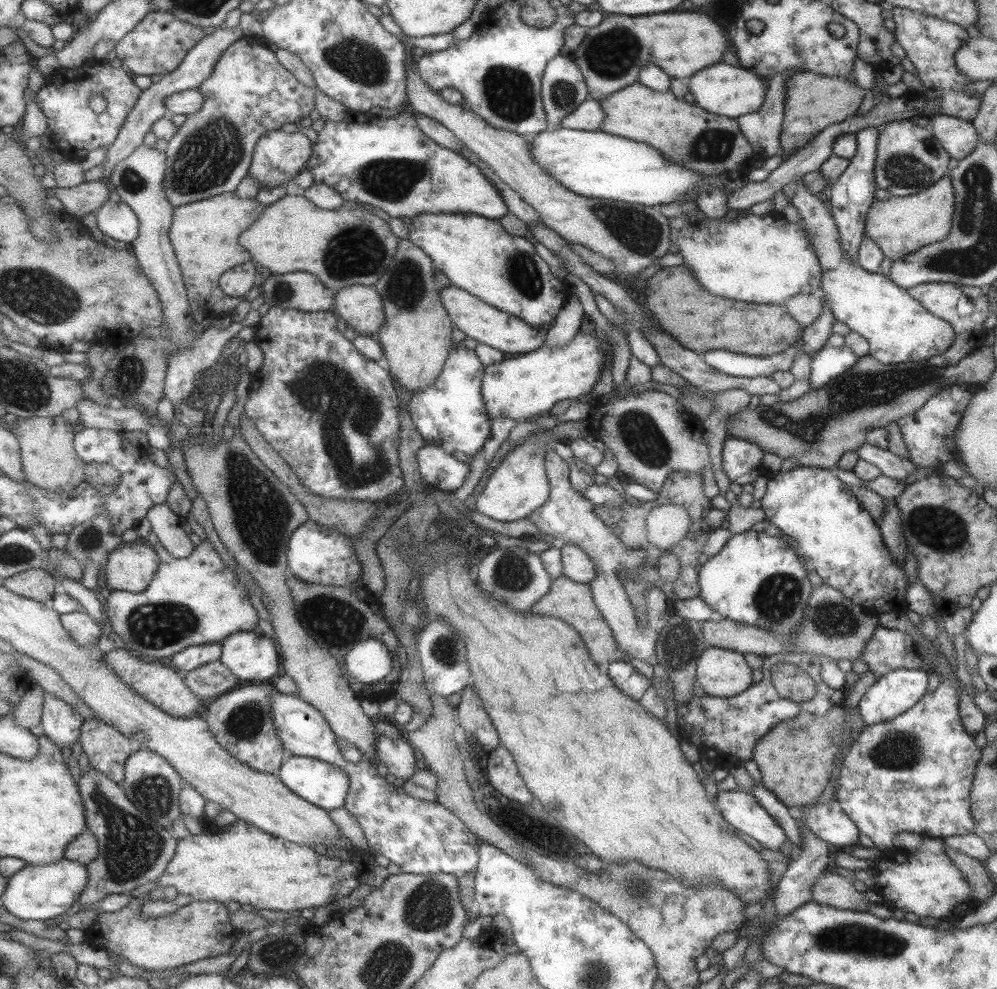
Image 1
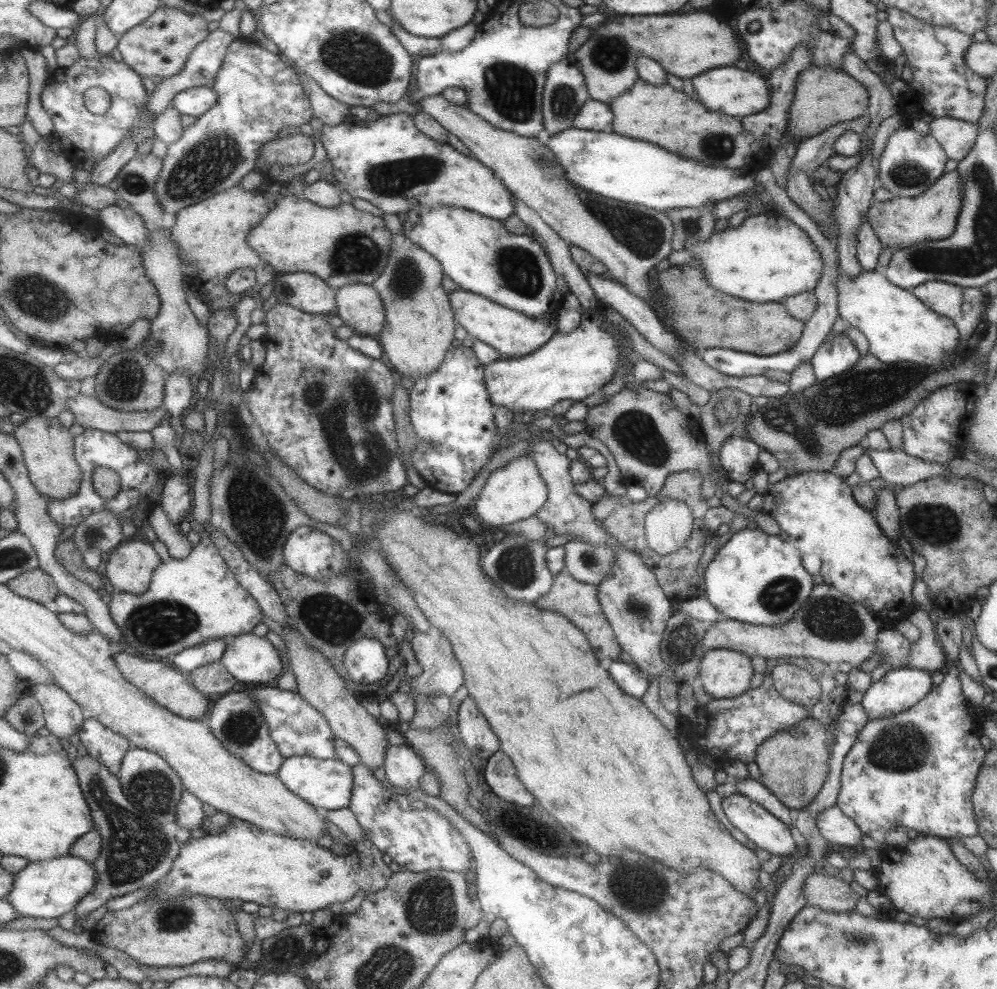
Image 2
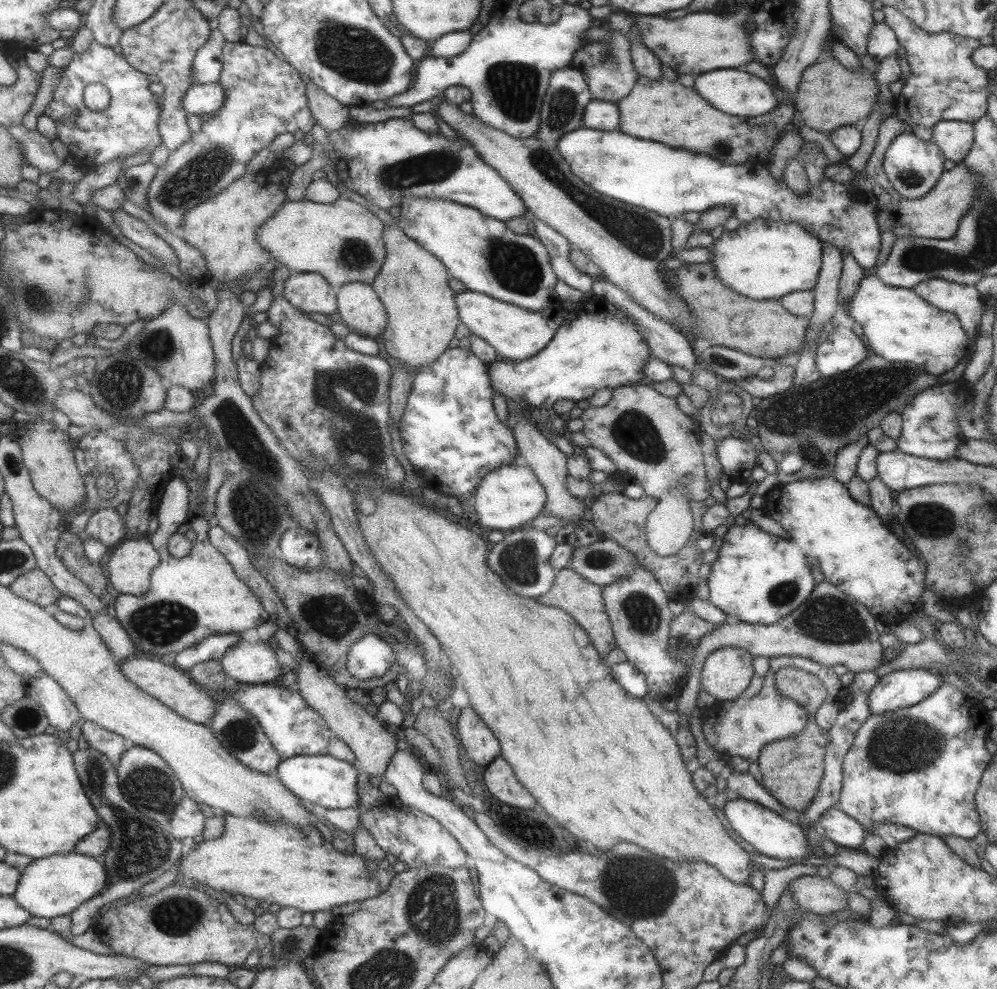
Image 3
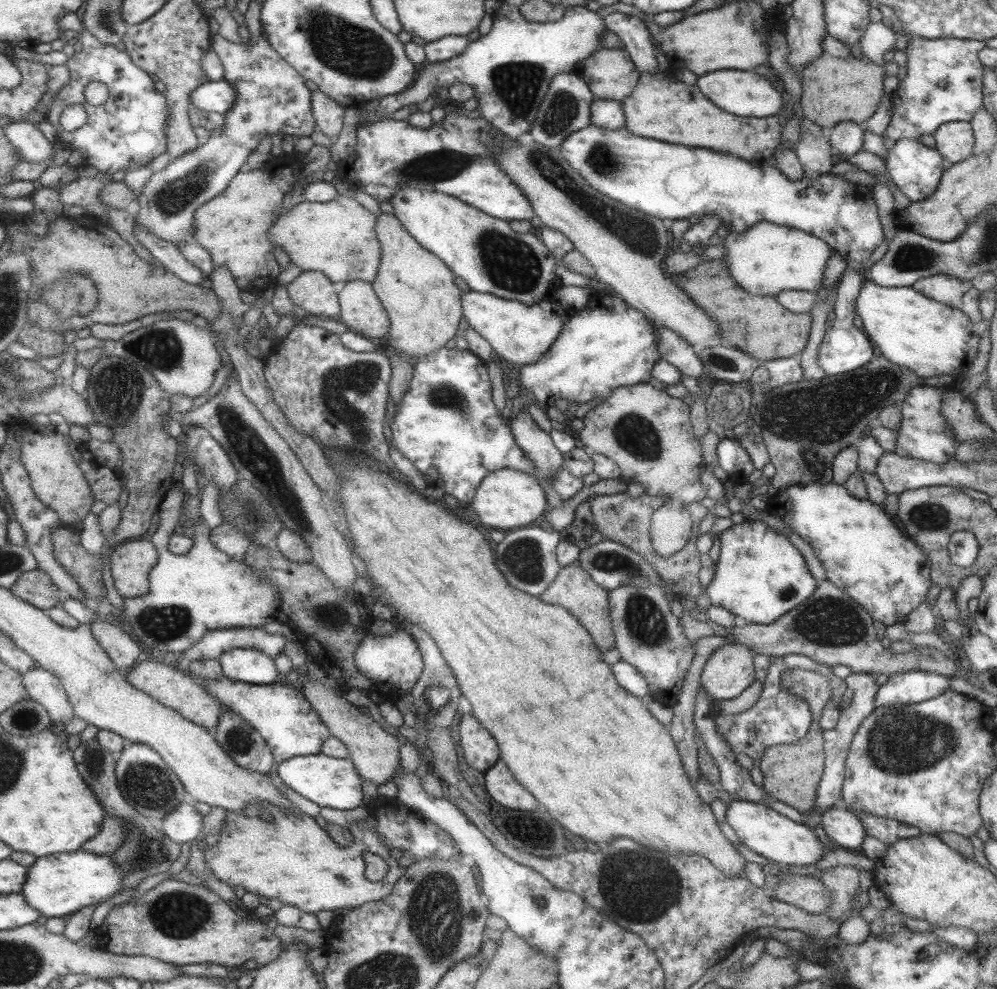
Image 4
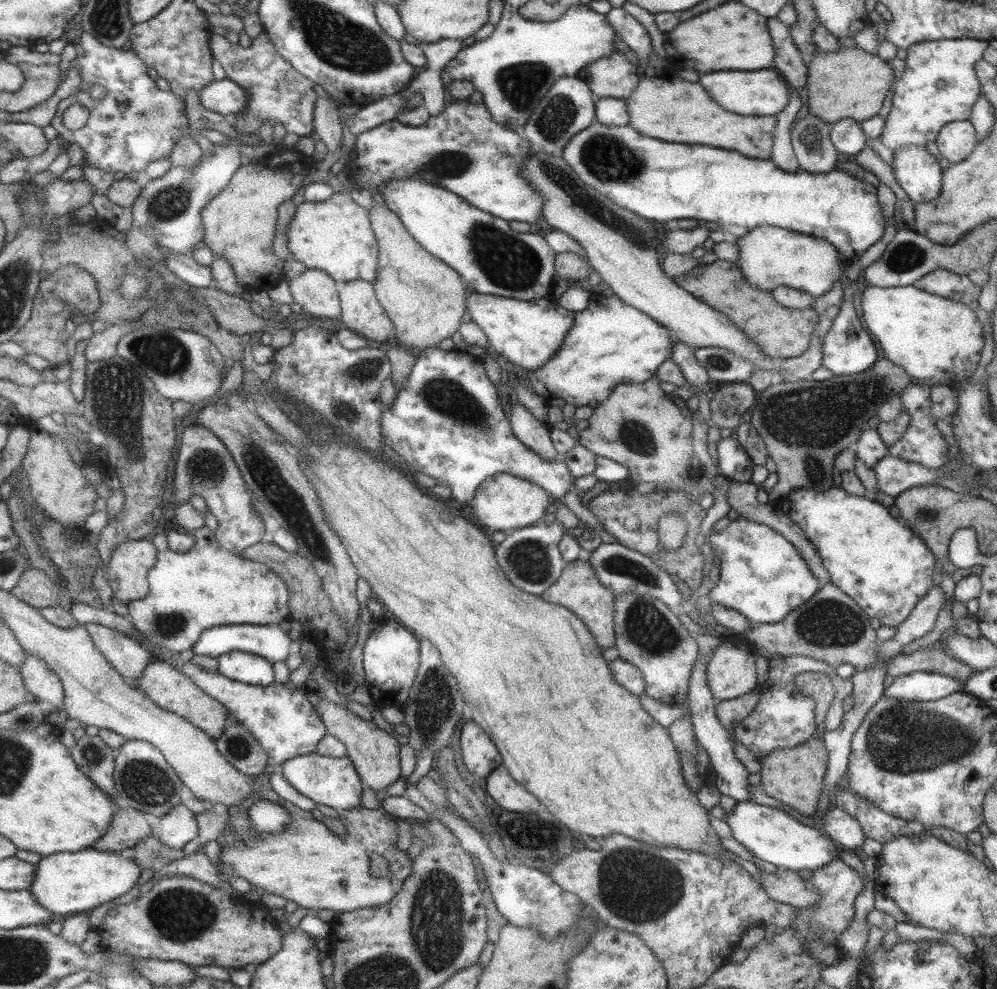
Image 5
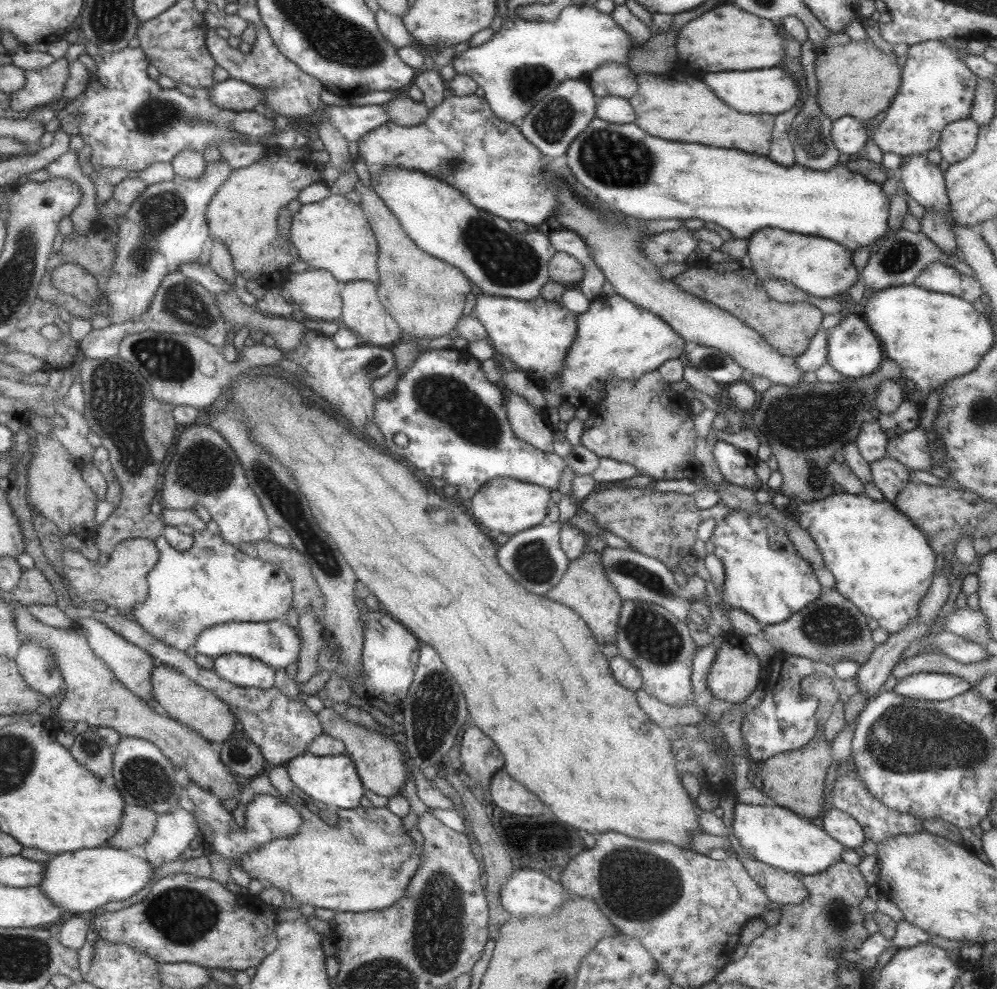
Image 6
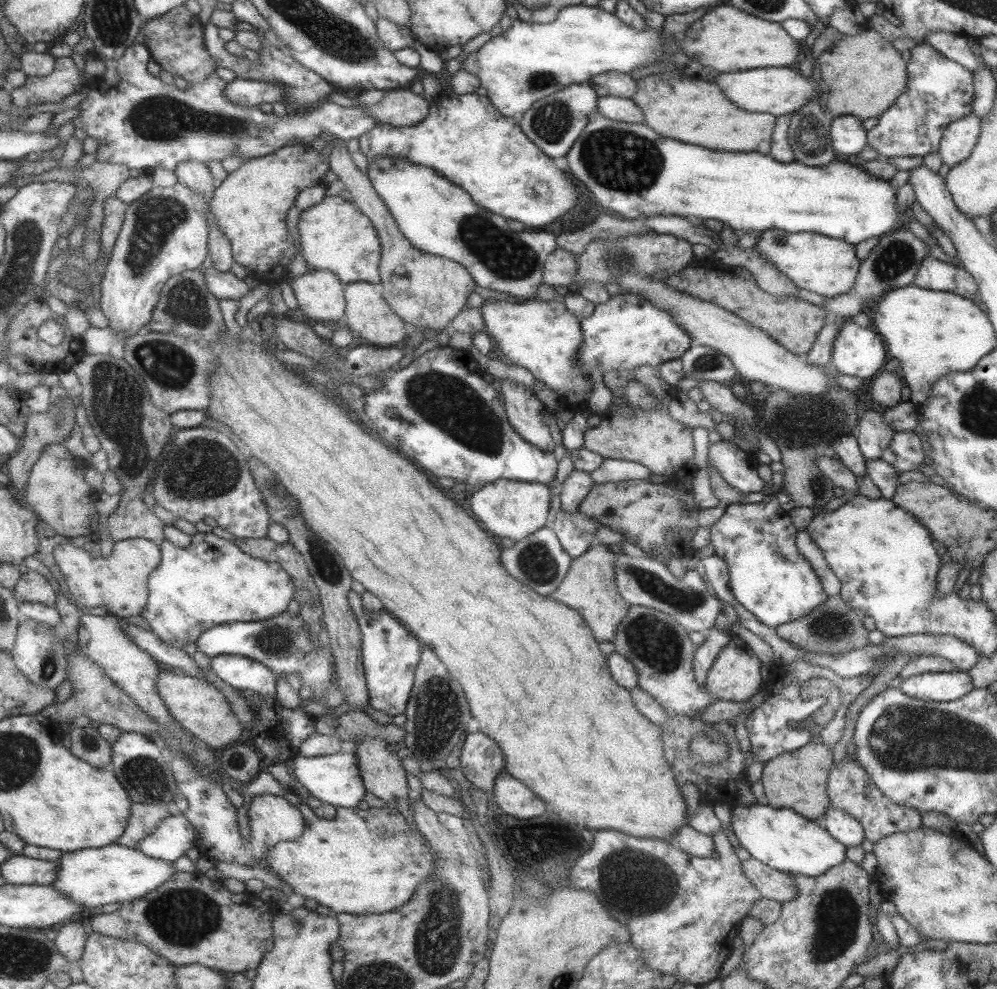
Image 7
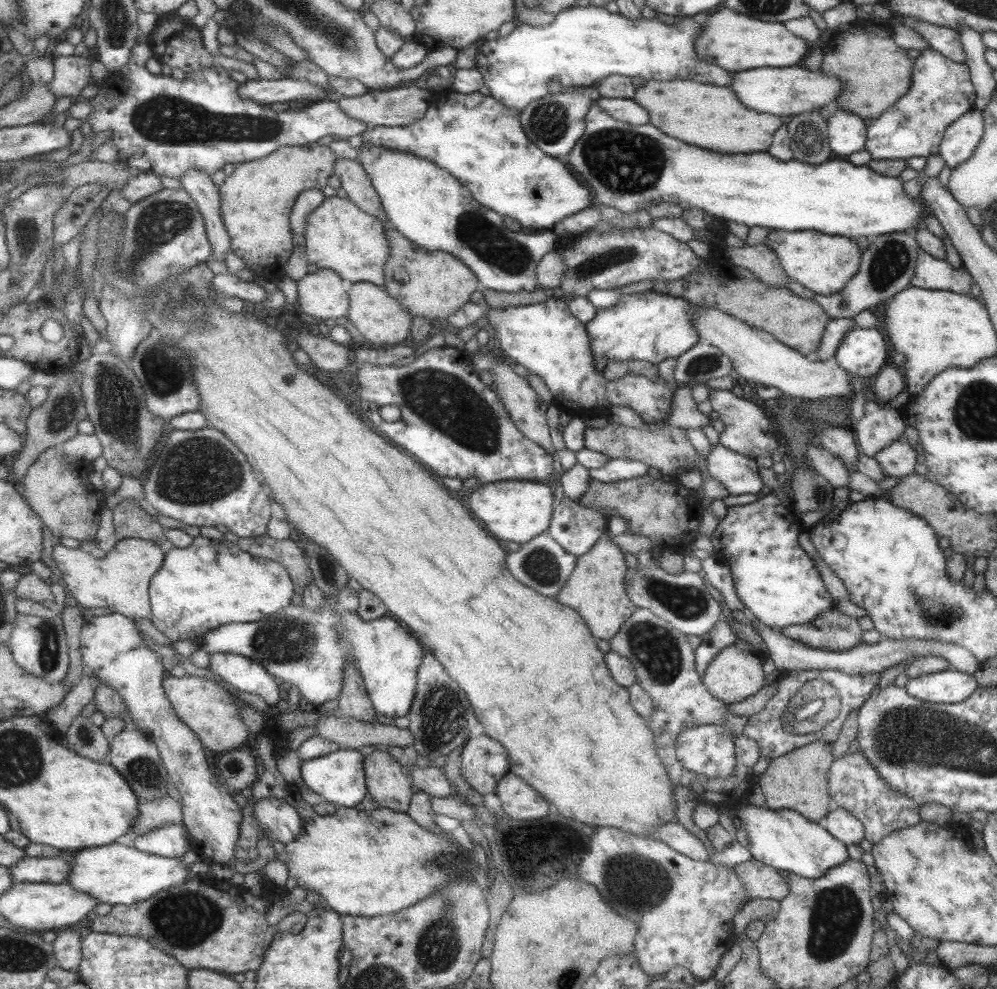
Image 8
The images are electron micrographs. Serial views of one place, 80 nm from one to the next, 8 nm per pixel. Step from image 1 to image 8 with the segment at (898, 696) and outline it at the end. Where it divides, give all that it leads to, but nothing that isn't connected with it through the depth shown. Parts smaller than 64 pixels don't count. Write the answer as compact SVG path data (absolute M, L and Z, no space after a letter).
M948 669L933 674L908 678L905 693L924 702L959 703L965 701L977 688L972 674Z

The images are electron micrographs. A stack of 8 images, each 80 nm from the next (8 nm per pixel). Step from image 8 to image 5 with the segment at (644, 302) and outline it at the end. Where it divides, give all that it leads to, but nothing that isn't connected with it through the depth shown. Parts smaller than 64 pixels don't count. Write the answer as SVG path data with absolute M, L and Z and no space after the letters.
M590 293L589 300L587 300L587 307L581 312L574 312L573 326L567 330L561 344L557 347L557 350L549 357L549 360L533 369L531 372L527 372L527 382L529 382L530 388L533 392L536 392L547 403L551 398L561 398L564 402L578 406L590 406L593 408L596 404L603 402L608 396L609 392L617 386L617 384L639 384L649 380L653 374L655 374L656 368L668 358L672 342L674 341L671 333L667 328L655 323L649 316L639 312L639 310L632 308L628 304L625 304L616 294L610 296L601 295L599 293Z

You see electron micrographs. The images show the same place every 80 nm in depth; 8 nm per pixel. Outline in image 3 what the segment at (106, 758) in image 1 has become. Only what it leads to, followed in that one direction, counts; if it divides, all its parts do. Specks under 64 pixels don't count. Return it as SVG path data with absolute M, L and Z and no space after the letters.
M83 720L80 730L89 747L106 754L117 767L120 765L122 756L131 745L123 736L103 729L91 720Z

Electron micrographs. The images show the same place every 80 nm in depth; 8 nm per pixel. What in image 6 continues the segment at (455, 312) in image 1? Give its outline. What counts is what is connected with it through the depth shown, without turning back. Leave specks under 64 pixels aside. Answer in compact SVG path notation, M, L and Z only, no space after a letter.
M479 293L472 313L486 330L491 346L517 368L526 371L537 382L541 378L556 379L576 333L576 315L573 312L567 311L559 302L543 299L541 295L523 301Z

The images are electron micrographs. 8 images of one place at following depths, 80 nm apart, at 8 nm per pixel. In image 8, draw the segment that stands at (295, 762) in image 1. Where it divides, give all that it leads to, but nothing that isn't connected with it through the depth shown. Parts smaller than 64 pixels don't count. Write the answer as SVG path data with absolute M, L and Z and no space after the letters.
M348 749L329 752L312 758L311 760L302 760L300 764L301 778L307 789L317 793L322 800L339 807L354 808L361 803L366 794L366 784L364 781L362 758L357 750Z

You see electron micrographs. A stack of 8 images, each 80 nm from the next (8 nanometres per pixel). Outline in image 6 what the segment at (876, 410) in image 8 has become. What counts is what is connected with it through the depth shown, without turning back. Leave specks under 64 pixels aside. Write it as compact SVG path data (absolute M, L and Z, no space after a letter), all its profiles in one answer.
M877 419L864 422L854 440L860 456L869 465L885 457L889 438L886 438L885 433L881 432Z

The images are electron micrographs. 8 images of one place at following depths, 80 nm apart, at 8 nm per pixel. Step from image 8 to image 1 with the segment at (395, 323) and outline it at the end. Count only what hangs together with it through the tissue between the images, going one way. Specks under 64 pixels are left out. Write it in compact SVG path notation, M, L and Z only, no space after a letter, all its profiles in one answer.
M351 285L340 288L334 296L332 311L363 335L377 332L384 324L383 303L377 289L371 286Z

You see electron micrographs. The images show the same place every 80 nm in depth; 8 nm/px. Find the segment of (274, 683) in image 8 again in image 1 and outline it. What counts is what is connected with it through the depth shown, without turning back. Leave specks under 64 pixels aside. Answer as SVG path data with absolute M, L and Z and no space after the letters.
M236 632L220 641L220 662L239 680L265 682L278 672L278 650L271 637Z

